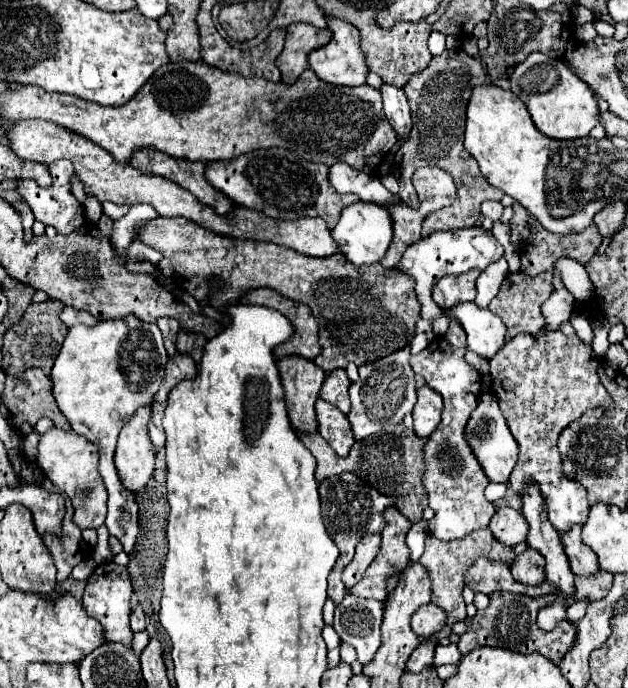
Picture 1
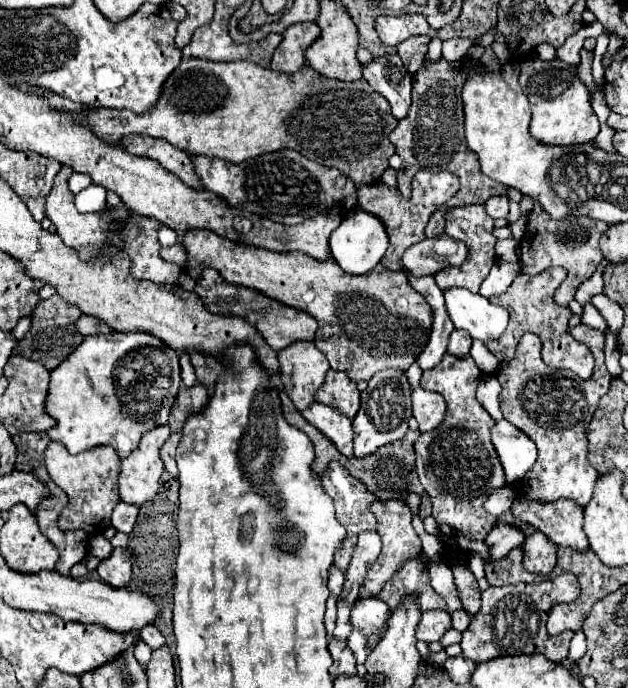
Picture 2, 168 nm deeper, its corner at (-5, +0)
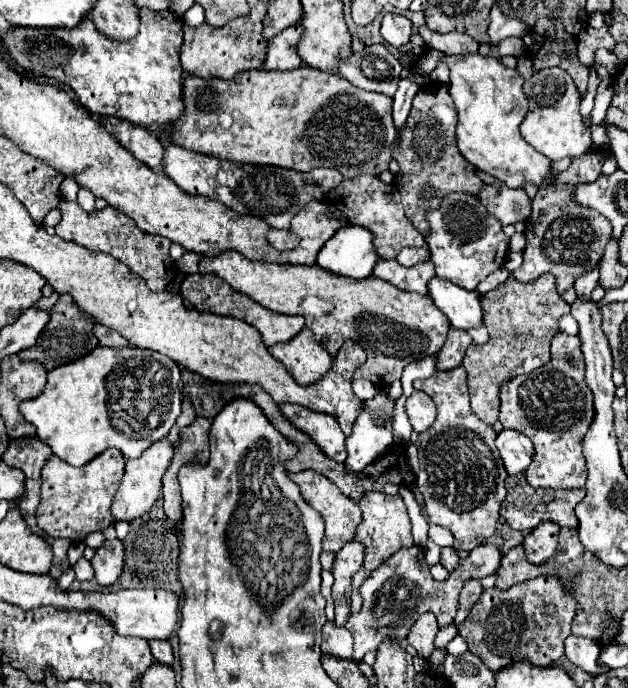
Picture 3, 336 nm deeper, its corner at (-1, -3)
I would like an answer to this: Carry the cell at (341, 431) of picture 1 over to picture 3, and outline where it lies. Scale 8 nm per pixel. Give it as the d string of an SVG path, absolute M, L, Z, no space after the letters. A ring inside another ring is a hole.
M282 404L282 414L302 432L312 436L312 440L320 446L320 450L336 460L346 460L346 446L344 446L344 432L338 428L338 422L330 414L320 414L298 404Z

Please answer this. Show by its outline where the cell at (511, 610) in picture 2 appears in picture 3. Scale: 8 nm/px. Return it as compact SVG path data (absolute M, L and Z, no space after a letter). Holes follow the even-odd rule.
M538 576L508 590L484 590L468 618L458 626L458 634L466 638L468 650L492 672L520 660L536 666L552 666L564 656L564 640L570 636L574 610L574 592L566 590L558 576Z

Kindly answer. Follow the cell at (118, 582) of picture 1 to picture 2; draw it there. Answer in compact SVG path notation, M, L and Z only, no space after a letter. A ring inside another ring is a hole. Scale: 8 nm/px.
M112 549L110 557L102 559L96 571L104 583L112 587L126 587L132 579L132 563L128 549Z

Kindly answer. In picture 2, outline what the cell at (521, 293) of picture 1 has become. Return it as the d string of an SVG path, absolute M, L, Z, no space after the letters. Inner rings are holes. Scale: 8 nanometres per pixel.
M550 267L540 275L524 275L520 273L514 283L506 289L506 293L492 297L490 301L494 305L506 307L510 313L510 323L506 327L506 331L502 333L502 337L494 339L494 341L486 341L486 347L490 353L496 355L496 359L500 363L510 361L516 353L516 345L520 341L520 337L526 331L532 331L540 337L542 341L542 359L546 365L556 367L556 369L570 369L574 371L580 379L590 379L592 371L594 371L594 357L590 353L590 349L584 343L578 343L566 329L568 329L568 319L572 315L570 307L562 307L558 303L554 303L554 291L560 287L560 283L566 279L566 269L562 267Z

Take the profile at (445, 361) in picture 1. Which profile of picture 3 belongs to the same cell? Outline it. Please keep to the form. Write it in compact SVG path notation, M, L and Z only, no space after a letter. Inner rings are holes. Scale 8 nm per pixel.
M464 366L438 370L426 380L414 380L414 388L426 392L438 408L432 428L416 440L420 464L416 484L424 496L426 518L430 524L444 526L454 534L456 550L474 550L494 536L498 510L506 498L504 480L508 474L494 446L496 432L470 408Z

